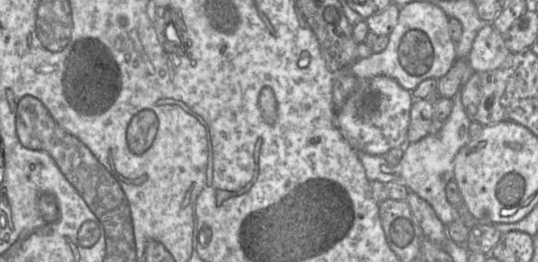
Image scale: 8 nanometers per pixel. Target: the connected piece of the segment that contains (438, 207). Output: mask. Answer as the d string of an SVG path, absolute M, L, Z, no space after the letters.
M457 90L452 100L452 111L440 132L436 135L427 135L415 143L406 145L399 164L390 165L384 156L357 152L365 169L366 177L370 182L381 181L384 184L397 182L407 187L410 192L414 192L431 205L436 216L445 226L460 219L456 207L447 200L445 189L448 182L454 180L454 158L456 154L471 140L469 135L471 121L464 111L460 90Z

